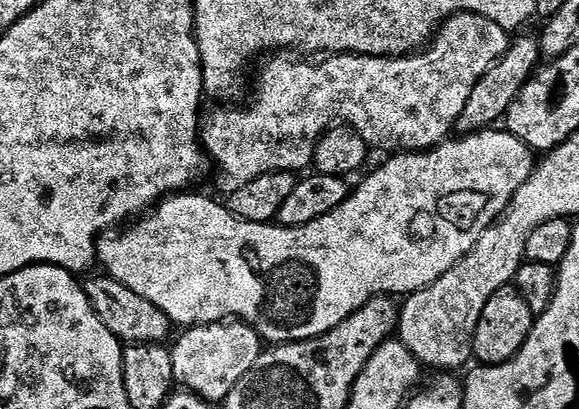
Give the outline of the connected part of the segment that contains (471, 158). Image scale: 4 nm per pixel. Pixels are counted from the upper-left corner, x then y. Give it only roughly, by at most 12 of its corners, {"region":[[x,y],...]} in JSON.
{"region":[[534,153],[389,155],[306,226],[161,199],[99,267],[272,346],[450,271]]}

